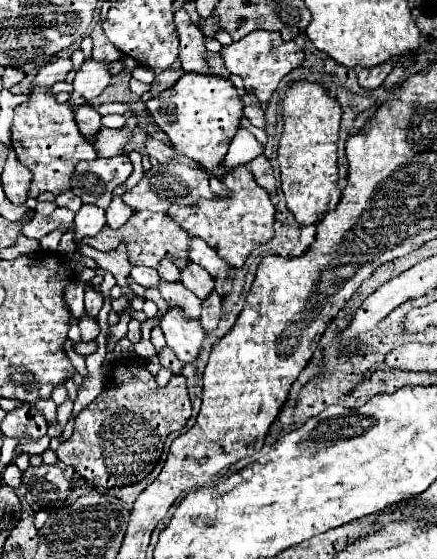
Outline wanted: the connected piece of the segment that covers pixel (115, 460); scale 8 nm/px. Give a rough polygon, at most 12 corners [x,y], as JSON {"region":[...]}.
{"region":[[142,361],[112,365],[56,455],[100,493],[154,469],[192,405]]}

